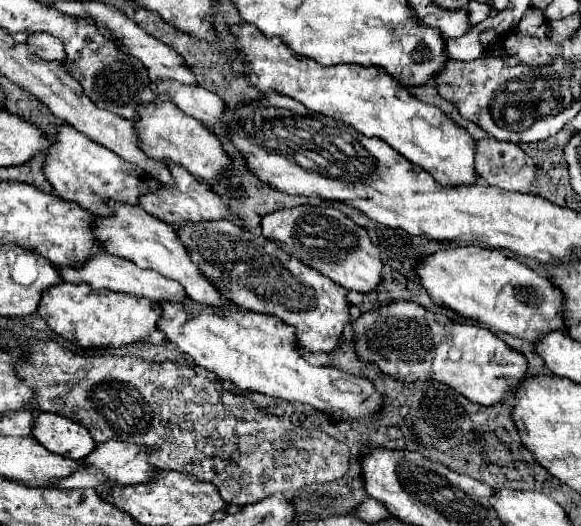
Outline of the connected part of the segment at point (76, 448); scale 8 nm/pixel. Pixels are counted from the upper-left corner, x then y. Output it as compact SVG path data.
M38 413L32 437L48 451L74 461L80 461L96 447L86 427L56 413Z

